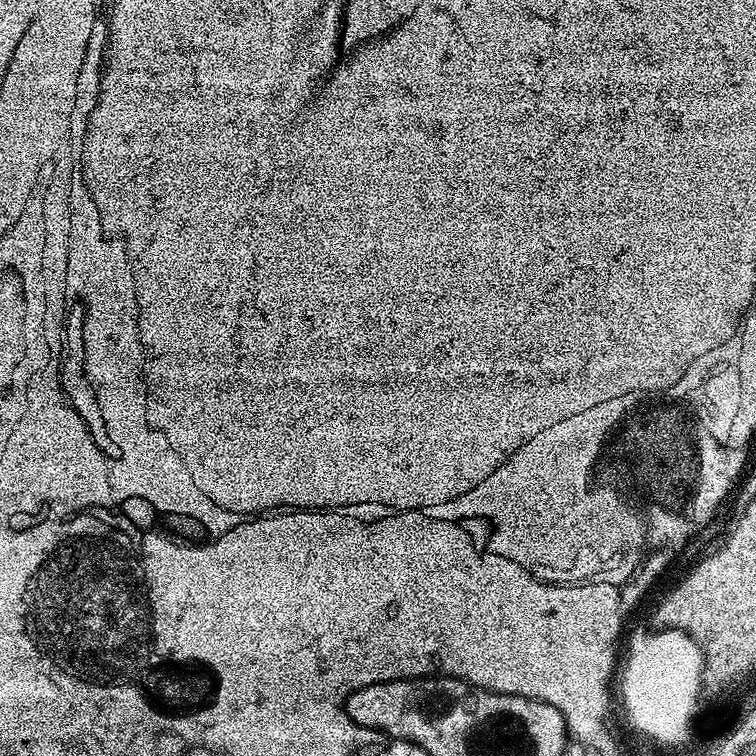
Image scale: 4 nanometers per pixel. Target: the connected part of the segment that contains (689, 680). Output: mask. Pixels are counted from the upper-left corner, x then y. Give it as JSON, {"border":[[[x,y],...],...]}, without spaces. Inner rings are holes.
{"border":[[[636,631],[630,638],[622,684],[618,686],[629,722],[646,737],[664,746],[680,746],[693,737],[688,726],[698,692],[700,654],[696,643],[682,631]]]}

